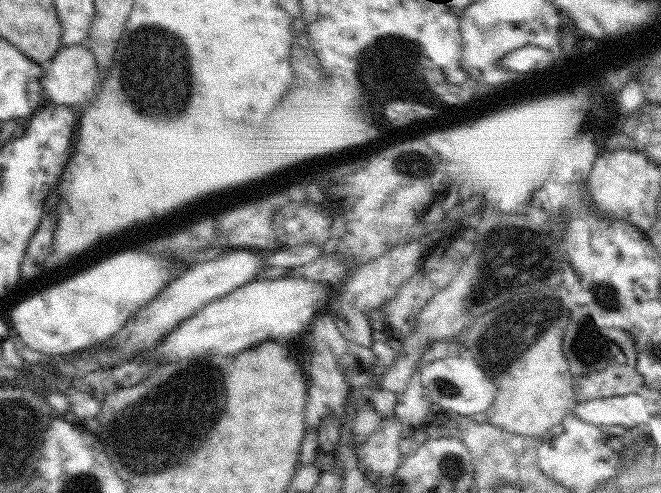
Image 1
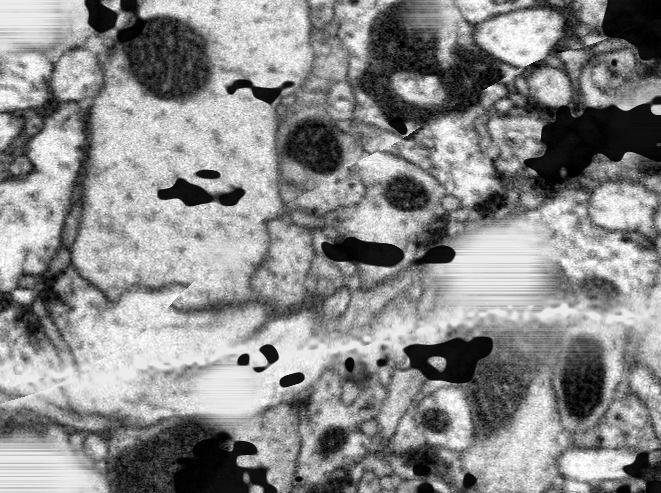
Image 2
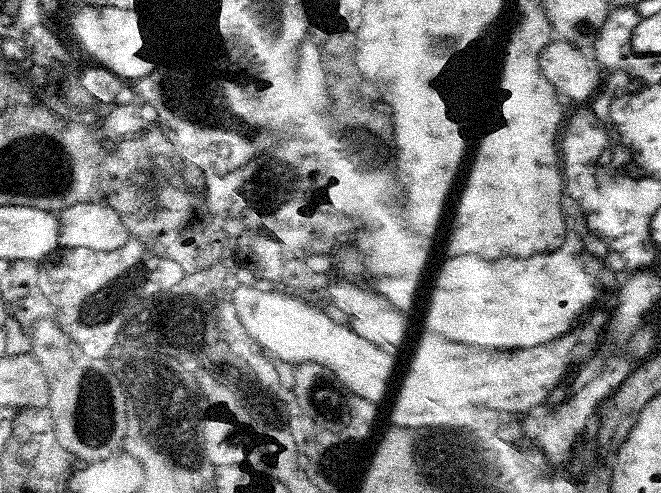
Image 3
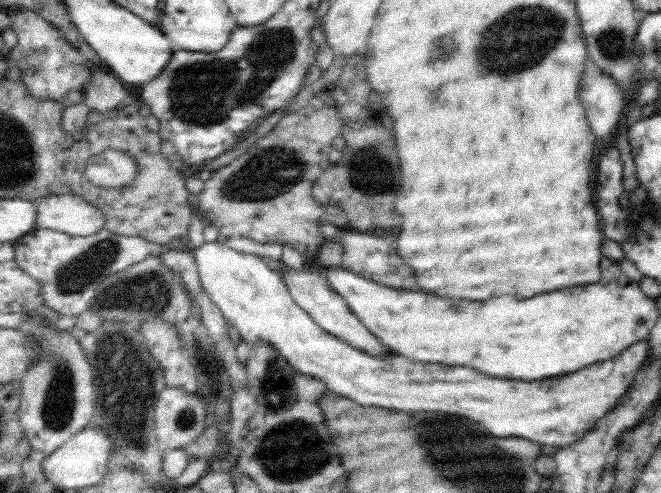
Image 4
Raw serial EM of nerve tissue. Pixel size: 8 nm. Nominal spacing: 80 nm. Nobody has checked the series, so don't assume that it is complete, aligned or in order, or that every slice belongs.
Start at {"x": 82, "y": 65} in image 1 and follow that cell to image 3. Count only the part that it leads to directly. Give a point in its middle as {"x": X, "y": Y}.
{"x": 567, "y": 67}

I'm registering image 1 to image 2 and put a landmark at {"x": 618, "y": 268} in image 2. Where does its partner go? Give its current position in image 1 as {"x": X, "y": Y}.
{"x": 618, "y": 265}

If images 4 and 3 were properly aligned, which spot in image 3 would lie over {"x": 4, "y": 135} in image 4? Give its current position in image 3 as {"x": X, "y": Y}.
{"x": 34, "y": 147}

